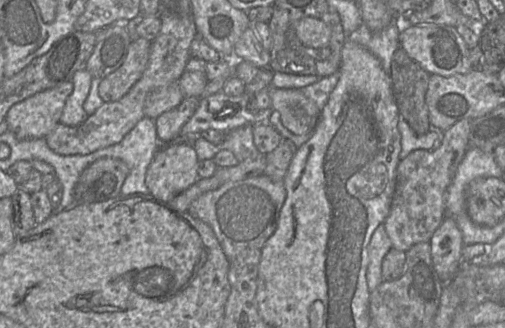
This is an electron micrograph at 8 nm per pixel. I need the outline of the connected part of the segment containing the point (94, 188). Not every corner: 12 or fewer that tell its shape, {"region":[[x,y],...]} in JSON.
{"region":[[100,158],[80,174],[73,205],[121,195],[127,164]]}

